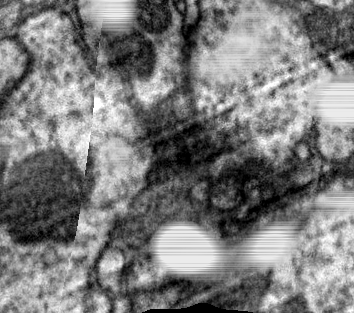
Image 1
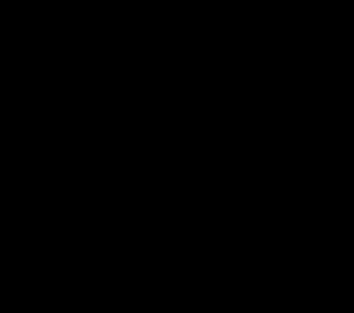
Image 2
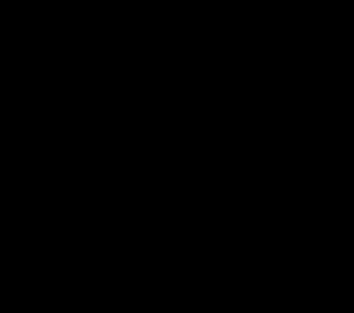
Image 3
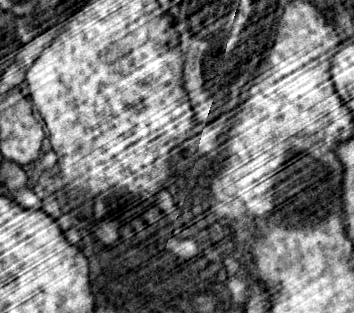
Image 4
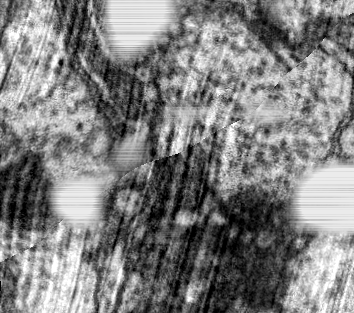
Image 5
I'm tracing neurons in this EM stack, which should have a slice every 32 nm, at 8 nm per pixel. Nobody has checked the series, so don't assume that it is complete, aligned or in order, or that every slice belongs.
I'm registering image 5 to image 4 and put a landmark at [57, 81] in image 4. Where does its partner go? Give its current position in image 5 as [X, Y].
[323, 85]

